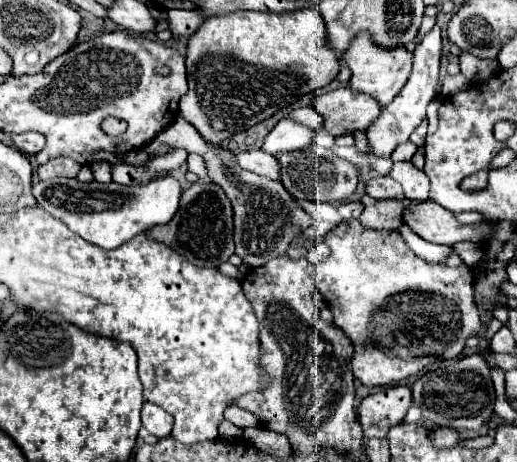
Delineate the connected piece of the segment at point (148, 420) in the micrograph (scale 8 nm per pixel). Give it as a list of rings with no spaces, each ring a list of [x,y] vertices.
[[[144,403],[142,425],[148,429],[148,433],[152,433],[158,439],[168,437],[172,431],[172,423],[174,423],[174,419],[168,411],[162,411],[162,407],[158,407],[154,403]]]

